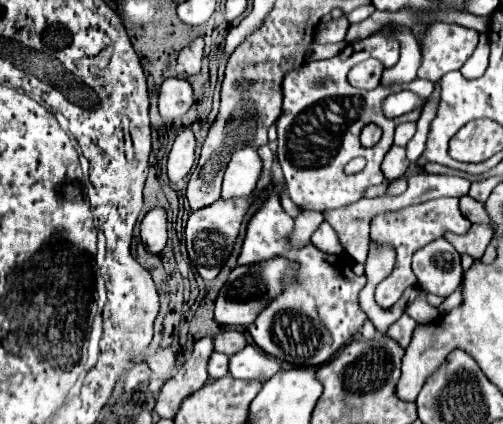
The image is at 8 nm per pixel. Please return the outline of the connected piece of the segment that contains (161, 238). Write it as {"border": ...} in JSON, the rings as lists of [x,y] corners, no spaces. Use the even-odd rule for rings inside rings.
{"border":[[[154,208],[144,216],[144,220],[140,224],[140,236],[142,236],[142,244],[146,246],[148,252],[152,252],[152,254],[164,252],[166,242],[168,242],[164,208]]]}

